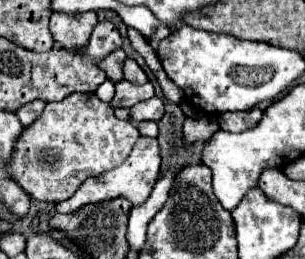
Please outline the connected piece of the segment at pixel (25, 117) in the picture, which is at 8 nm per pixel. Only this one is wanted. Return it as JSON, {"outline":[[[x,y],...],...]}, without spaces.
{"outline":[[[36,99],[36,101],[26,103],[24,107],[20,107],[16,115],[18,115],[18,119],[20,119],[20,123],[22,123],[22,125],[30,125],[30,123],[34,123],[34,121],[42,115],[44,107],[46,107],[46,101]]]}

